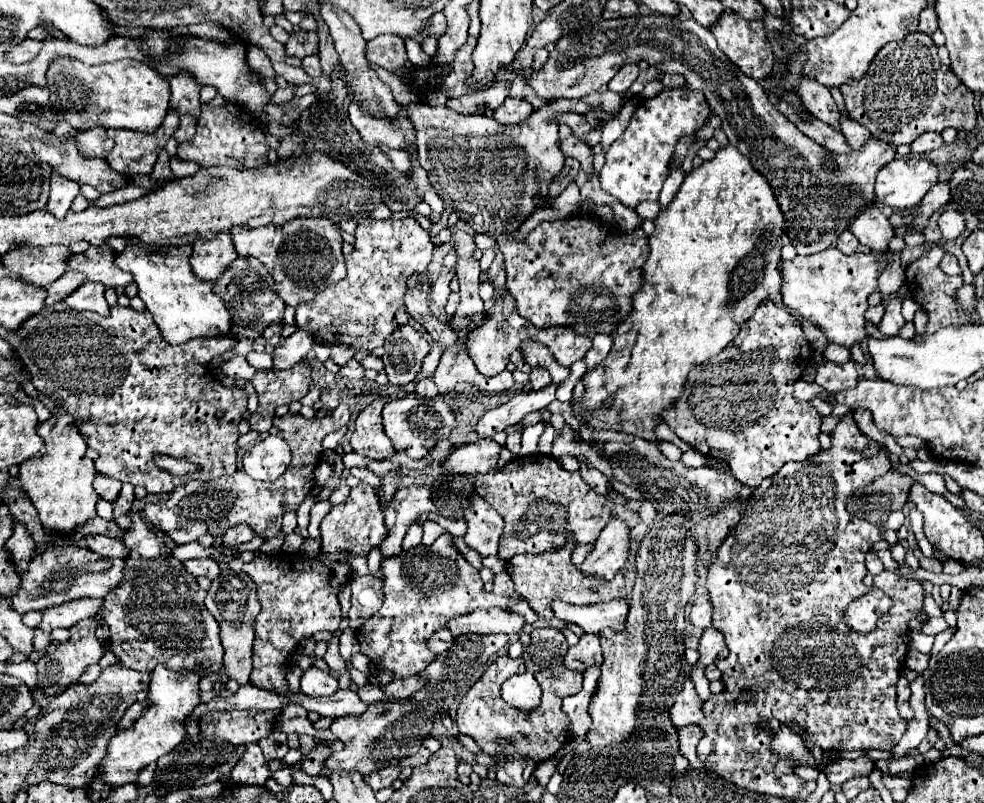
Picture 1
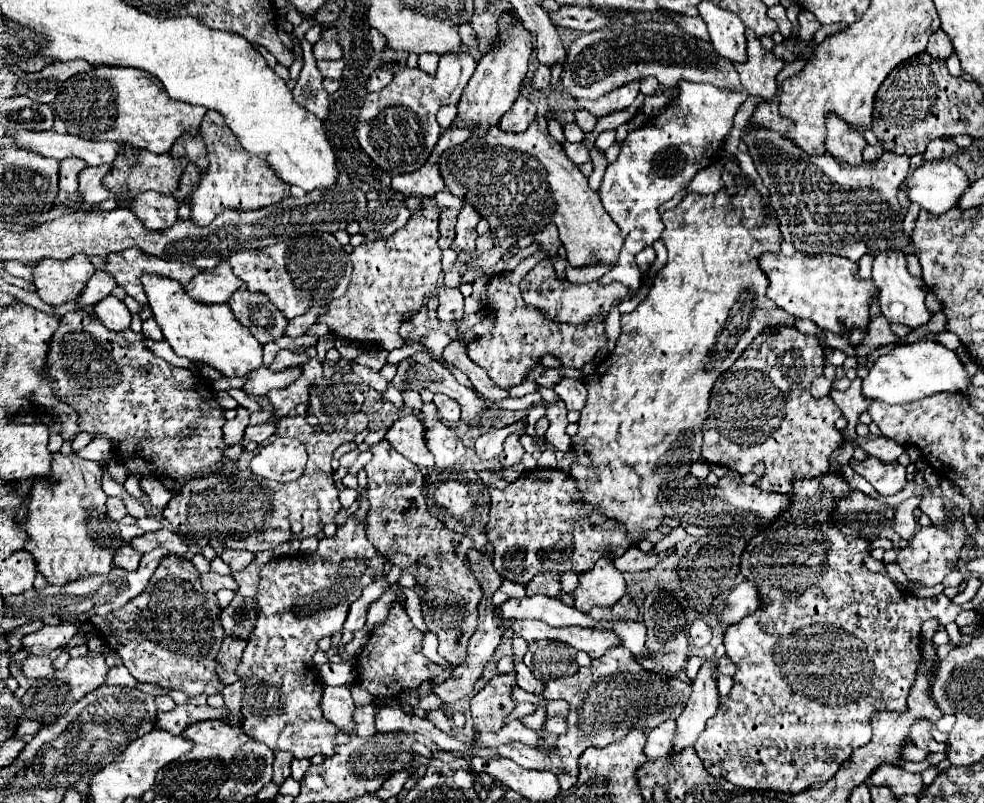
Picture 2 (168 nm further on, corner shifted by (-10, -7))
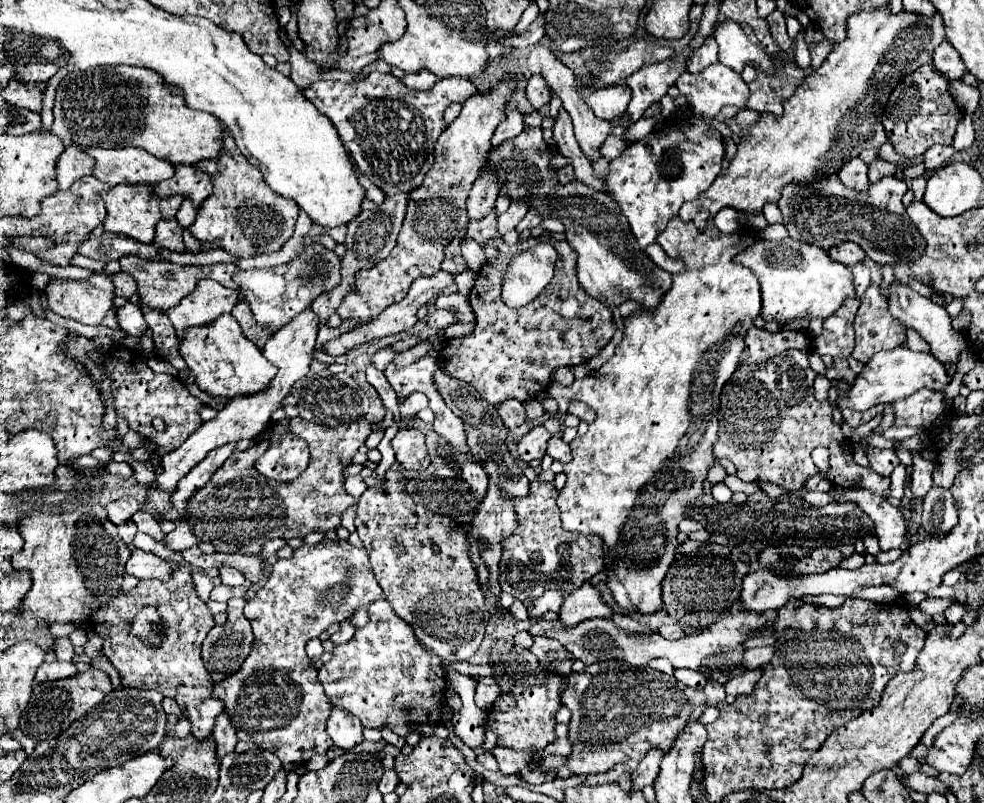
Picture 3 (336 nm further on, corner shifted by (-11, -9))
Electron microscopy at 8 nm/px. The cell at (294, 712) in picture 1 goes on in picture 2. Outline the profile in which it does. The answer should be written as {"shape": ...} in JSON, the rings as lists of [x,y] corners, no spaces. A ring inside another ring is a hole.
{"shape":[[[353,515],[345,525],[337,527],[337,533],[333,537],[323,537],[313,553],[297,557],[275,557],[261,569],[261,583],[255,597],[259,615],[237,667],[237,675],[245,683],[241,699],[241,729],[245,735],[265,743],[273,751],[287,751],[295,759],[333,755],[337,729],[321,713],[319,699],[323,685],[319,681],[319,675],[313,673],[313,655],[319,649],[317,643],[321,637],[333,635],[343,629],[349,605],[361,595],[363,587],[383,575],[385,559],[381,559],[381,555],[377,555],[373,545],[365,539],[365,525],[355,523]]]}

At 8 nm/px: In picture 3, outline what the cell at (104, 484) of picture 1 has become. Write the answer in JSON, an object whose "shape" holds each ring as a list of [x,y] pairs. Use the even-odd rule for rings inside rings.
{"shape":[[[122,497],[122,499],[116,499],[112,503],[106,505],[106,511],[108,511],[108,519],[114,523],[114,525],[122,525],[124,521],[128,521],[136,511],[138,511],[138,501],[134,497]]]}

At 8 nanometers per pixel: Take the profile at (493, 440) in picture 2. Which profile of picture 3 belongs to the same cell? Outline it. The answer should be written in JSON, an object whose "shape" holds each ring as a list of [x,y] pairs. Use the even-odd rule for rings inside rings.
{"shape":[[[476,459],[468,461],[462,467],[462,477],[468,481],[468,485],[470,485],[472,491],[476,491],[480,497],[484,497],[486,487],[488,487],[488,475],[486,475],[486,471],[482,469],[482,465]]]}

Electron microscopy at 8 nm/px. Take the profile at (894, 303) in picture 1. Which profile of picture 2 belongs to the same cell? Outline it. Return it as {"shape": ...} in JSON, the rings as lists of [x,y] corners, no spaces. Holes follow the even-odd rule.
{"shape":[[[883,251],[875,257],[873,263],[873,283],[879,289],[879,303],[881,303],[881,313],[889,323],[903,323],[911,329],[917,329],[921,325],[925,325],[933,313],[925,307],[925,295],[927,295],[927,287],[921,279],[915,279],[909,271],[907,271],[907,263],[905,263],[905,255],[899,251]]]}

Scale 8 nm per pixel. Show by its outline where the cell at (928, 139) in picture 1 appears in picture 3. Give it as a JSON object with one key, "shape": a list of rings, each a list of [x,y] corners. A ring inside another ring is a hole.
{"shape":[[[934,145],[934,147],[930,147],[928,151],[926,151],[926,155],[924,155],[924,165],[926,165],[926,171],[934,171],[934,169],[938,169],[938,167],[942,167],[948,159],[952,159],[952,155],[954,155],[956,151],[948,145]]]}

